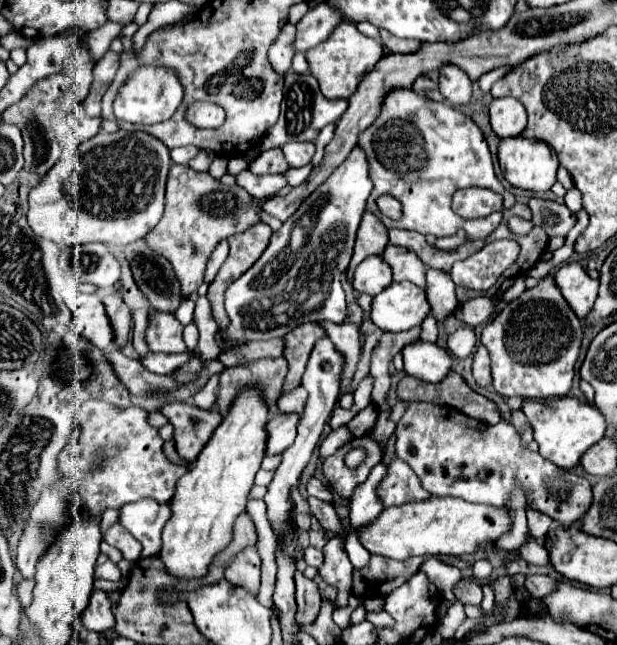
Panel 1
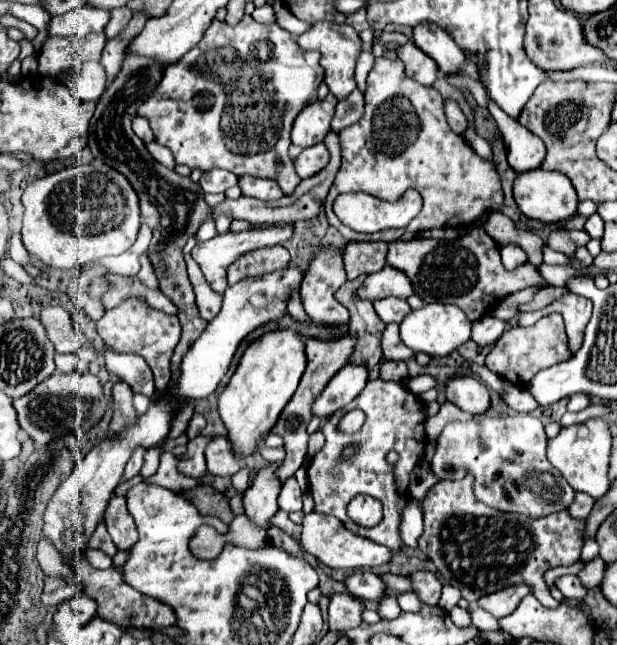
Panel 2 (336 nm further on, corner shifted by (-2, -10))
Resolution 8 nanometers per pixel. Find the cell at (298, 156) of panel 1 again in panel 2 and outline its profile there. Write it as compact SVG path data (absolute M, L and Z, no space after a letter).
M317 143L309 149L303 149L301 155L295 159L295 169L297 169L297 175L301 179L307 179L311 175L315 175L317 171L321 171L329 161L329 151L323 143Z

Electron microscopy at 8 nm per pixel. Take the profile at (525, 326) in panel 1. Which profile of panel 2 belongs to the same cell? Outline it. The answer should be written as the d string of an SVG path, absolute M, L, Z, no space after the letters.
M553 313L553 315L539 319L531 327L519 327L517 325L513 329L505 331L497 339L497 343L493 345L489 355L485 357L485 367L489 371L497 373L499 377L503 377L505 381L513 383L515 387L527 389L529 381L533 379L533 375L537 375L537 371L543 371L547 367L553 367L553 365L557 365L561 361L569 361L569 359L571 359L571 351L567 347L563 317L559 313Z

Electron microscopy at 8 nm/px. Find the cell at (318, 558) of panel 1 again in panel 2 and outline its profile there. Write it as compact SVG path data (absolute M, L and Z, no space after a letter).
M369 569L351 571L343 583L345 583L347 591L349 591L353 597L359 597L359 599L379 601L381 595L383 595L383 583L381 583L379 575L375 575L375 573L369 571Z

